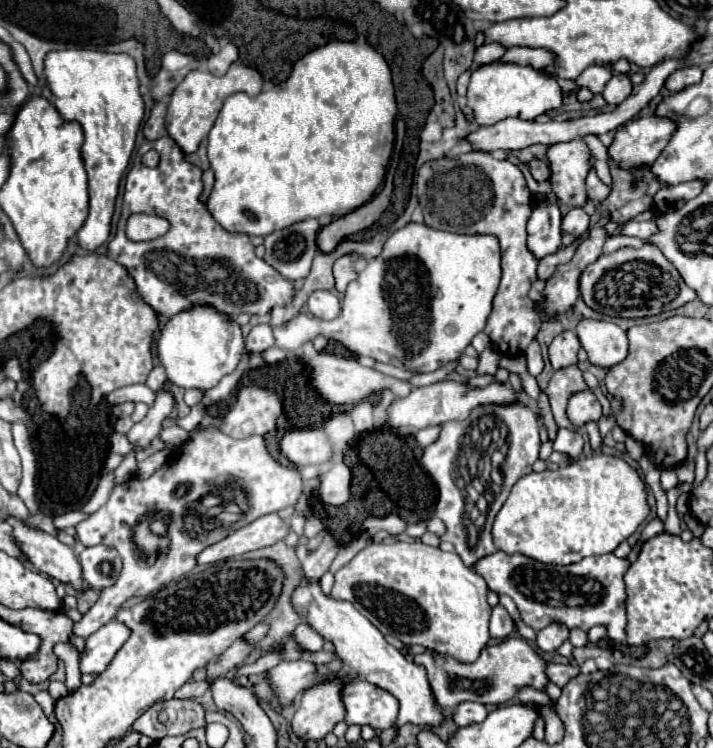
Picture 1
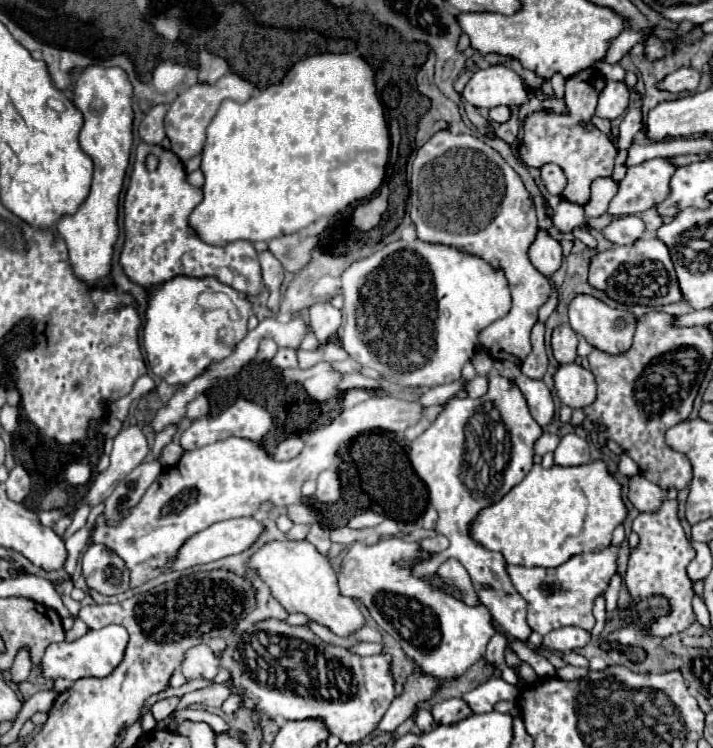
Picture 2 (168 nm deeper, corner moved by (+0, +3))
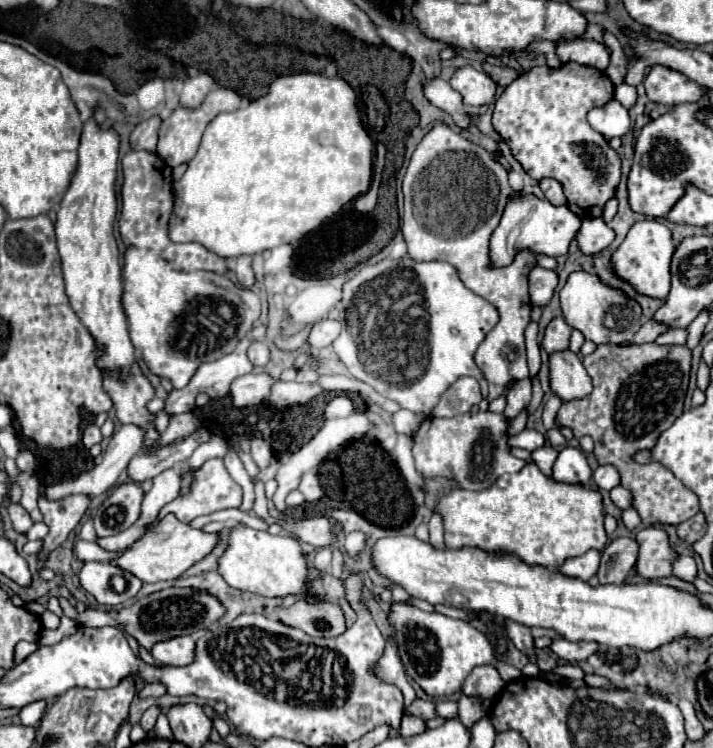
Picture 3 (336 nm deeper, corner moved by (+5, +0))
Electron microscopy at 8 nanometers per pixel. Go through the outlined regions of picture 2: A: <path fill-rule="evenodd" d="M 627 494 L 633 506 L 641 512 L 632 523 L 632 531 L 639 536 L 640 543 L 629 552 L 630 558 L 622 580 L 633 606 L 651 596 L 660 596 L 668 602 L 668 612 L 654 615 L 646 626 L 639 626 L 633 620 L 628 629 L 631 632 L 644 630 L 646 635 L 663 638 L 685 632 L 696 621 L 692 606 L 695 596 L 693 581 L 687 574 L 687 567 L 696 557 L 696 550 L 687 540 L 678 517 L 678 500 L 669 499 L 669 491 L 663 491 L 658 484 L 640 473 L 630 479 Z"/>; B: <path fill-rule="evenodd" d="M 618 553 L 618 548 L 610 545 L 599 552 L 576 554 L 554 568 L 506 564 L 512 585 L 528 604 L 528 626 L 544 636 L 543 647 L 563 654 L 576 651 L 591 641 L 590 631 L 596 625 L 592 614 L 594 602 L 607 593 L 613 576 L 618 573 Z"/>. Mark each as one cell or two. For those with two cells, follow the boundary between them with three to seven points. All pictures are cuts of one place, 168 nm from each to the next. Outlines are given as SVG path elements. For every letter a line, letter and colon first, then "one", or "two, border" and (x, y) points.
A: two, border (667, 497), (654, 513), (641, 513)
B: two, border (589, 631), (582, 627), (566, 625), (557, 627), (543, 635)

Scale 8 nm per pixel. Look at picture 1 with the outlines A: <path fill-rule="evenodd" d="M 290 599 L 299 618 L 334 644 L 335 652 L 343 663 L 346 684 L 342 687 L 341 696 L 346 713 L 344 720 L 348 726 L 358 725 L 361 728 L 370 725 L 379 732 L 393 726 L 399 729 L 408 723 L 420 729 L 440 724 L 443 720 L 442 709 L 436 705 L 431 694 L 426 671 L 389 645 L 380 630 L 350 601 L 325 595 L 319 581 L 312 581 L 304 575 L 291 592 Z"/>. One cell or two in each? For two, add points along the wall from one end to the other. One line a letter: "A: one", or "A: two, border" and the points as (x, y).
A: two, border (346, 672), (354, 671), (374, 685), (387, 690), (397, 700), (398, 714), (394, 725)

